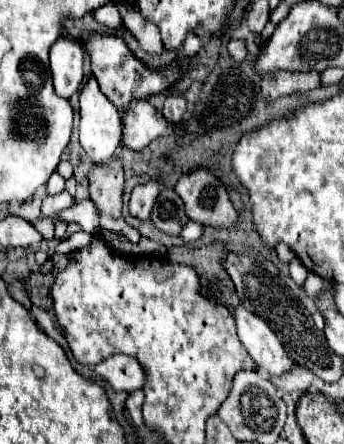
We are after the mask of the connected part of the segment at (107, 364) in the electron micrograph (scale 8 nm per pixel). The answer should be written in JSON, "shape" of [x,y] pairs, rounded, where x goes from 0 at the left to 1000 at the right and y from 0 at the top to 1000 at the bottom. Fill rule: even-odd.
{"shape":[[[363,797],[317,802],[276,824],[276,842],[288,856],[358,883],[404,878],[422,865],[422,838],[410,838],[410,824],[398,820],[398,811],[387,811],[387,802]]]}

